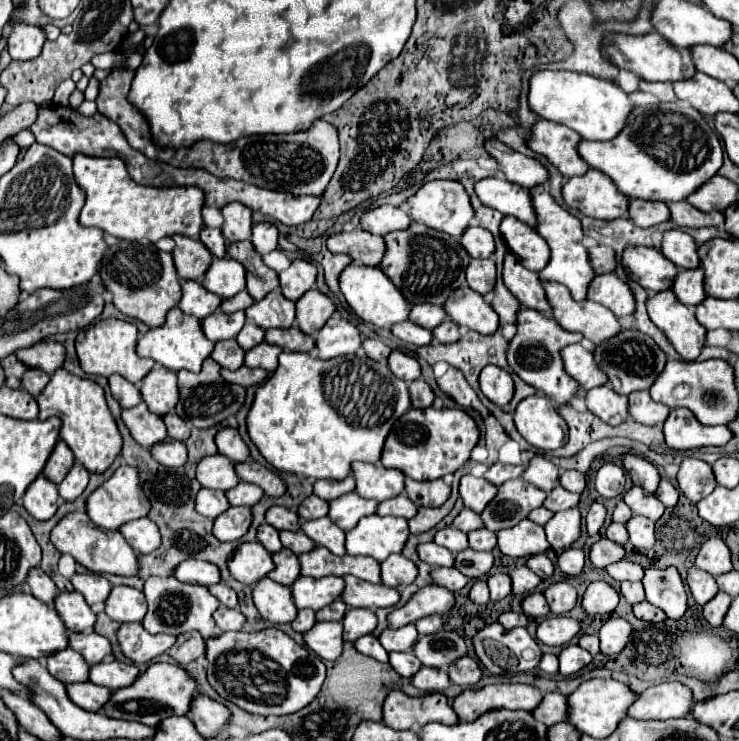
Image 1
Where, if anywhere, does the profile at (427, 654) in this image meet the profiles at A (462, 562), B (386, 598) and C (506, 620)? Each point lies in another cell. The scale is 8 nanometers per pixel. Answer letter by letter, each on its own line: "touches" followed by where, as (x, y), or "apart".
A: apart
B: apart
C: apart

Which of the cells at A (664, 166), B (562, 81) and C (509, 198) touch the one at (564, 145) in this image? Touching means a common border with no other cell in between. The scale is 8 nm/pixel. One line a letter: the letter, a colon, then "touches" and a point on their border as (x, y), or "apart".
A: touches (581, 155)
B: touches (564, 125)
C: apart

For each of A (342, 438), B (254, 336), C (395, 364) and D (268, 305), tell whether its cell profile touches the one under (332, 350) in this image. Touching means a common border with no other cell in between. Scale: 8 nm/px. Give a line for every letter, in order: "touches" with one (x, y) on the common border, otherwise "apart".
A: touches (337, 356)
B: apart
C: apart
D: apart

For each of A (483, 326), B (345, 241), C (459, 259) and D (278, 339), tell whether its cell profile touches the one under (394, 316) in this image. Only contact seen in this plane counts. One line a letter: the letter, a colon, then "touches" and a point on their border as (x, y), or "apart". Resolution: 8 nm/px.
A: apart
B: touches (366, 264)
C: touches (395, 286)
D: apart

